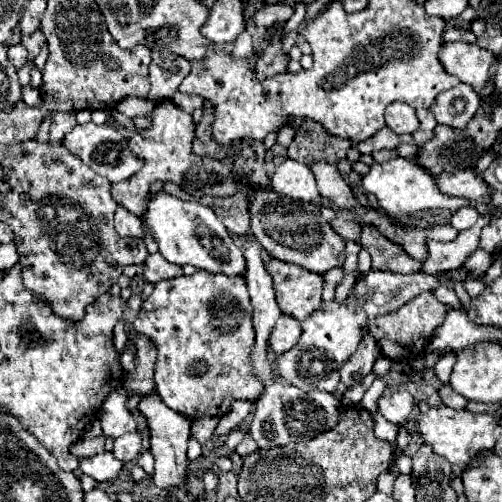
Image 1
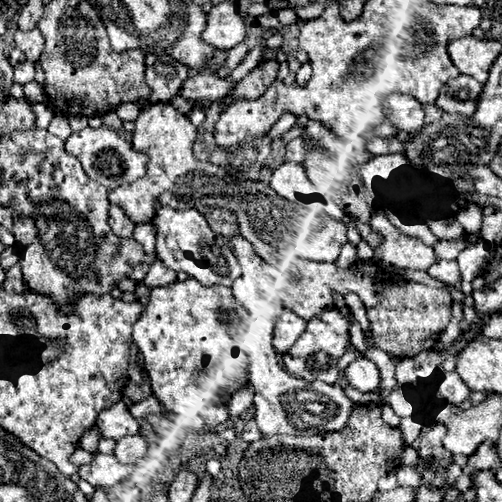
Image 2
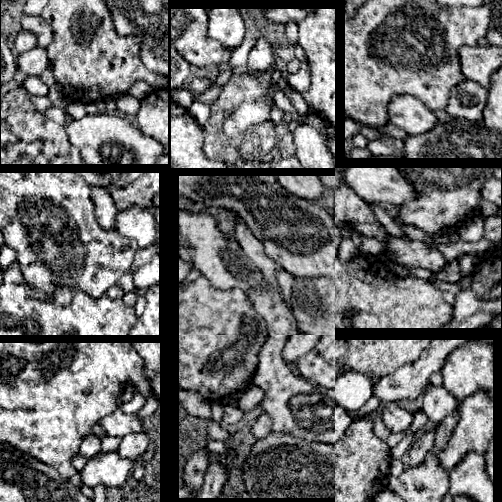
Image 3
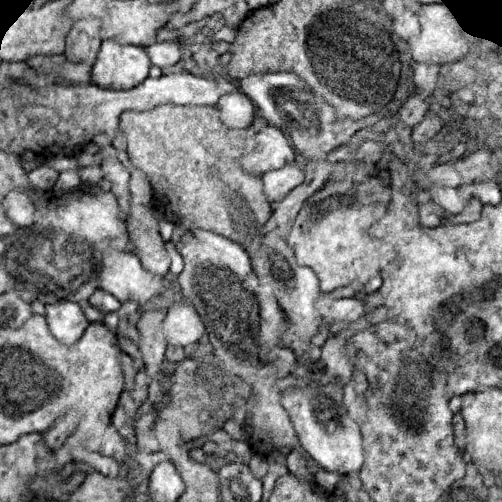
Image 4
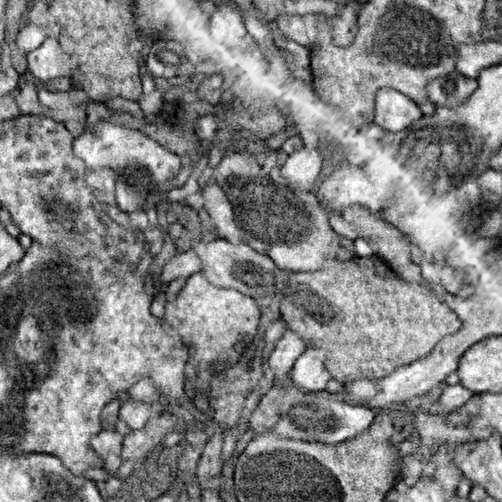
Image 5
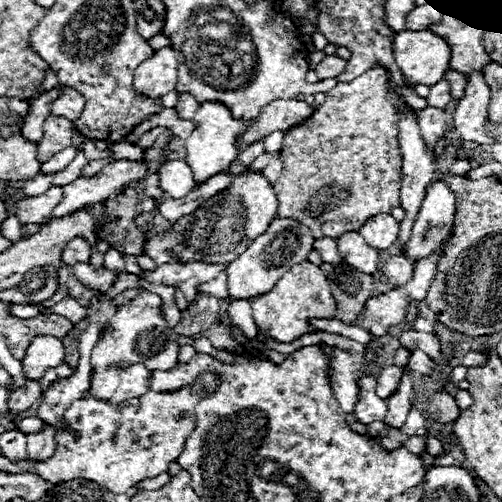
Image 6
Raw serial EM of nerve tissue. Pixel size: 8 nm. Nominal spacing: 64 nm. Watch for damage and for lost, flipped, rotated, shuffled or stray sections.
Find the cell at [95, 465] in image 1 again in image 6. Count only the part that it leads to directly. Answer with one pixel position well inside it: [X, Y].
[399, 407]

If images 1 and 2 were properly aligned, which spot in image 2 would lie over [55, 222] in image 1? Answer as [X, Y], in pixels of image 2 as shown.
[51, 229]

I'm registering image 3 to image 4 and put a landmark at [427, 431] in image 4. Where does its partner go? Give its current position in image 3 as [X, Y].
[16, 209]

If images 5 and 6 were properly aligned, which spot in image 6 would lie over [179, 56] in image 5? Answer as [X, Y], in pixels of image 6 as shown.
[40, 270]

